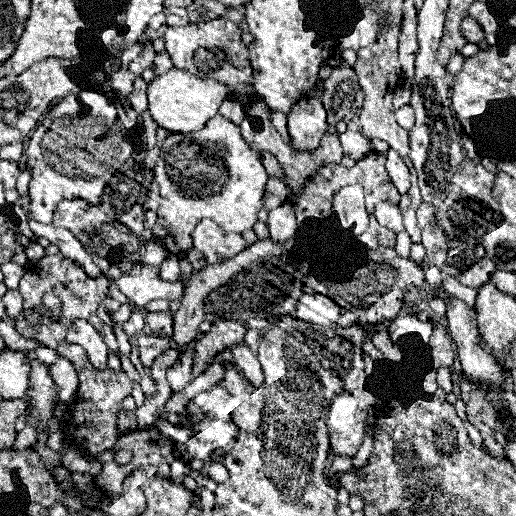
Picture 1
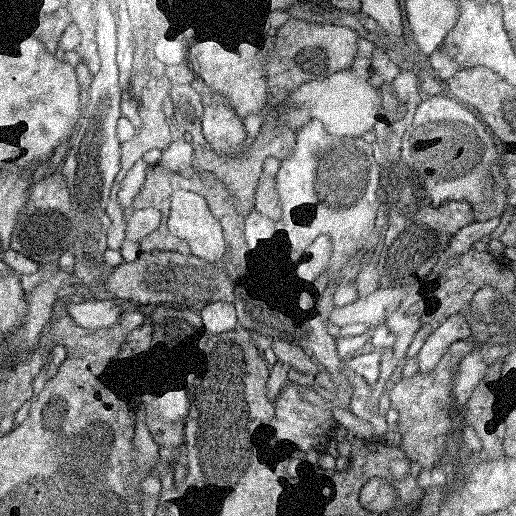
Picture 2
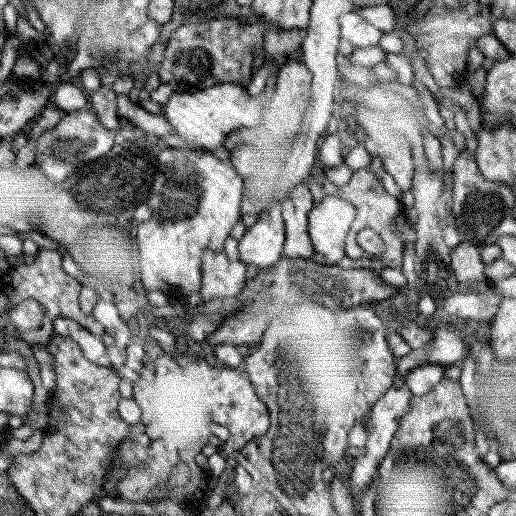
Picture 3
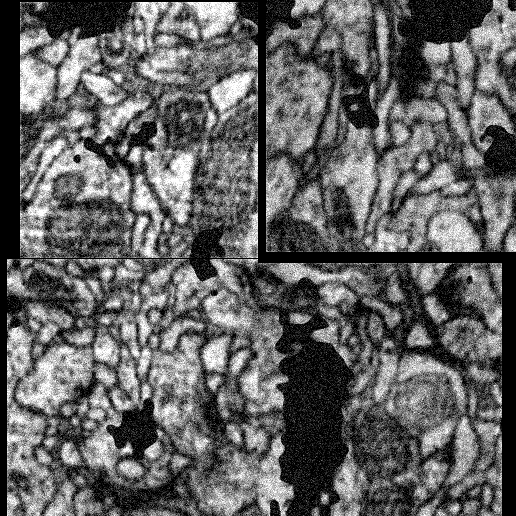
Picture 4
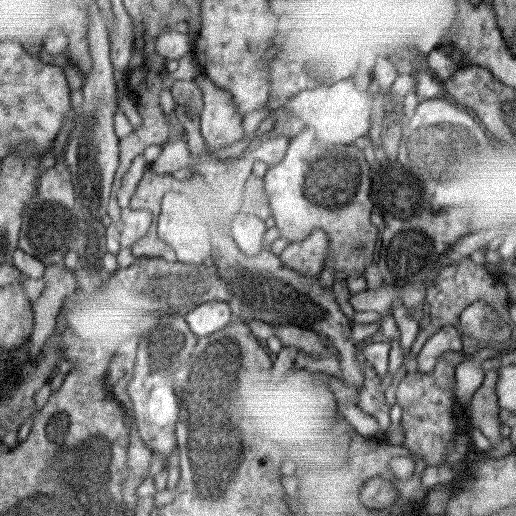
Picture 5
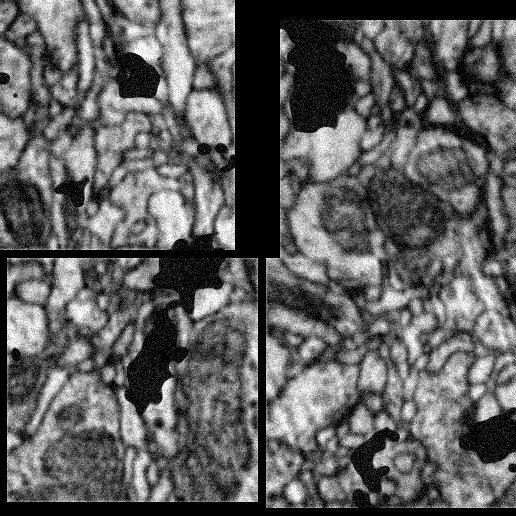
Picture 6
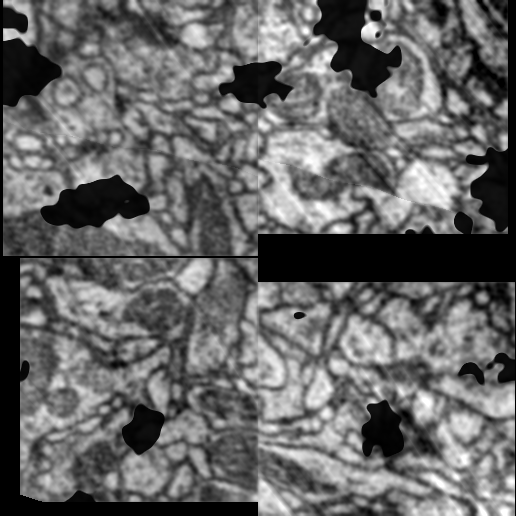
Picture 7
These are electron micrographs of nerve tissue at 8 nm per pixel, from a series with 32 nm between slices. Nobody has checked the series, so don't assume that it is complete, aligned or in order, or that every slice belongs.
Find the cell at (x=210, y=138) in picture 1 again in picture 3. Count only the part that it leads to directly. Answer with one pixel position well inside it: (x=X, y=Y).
(x=195, y=200)

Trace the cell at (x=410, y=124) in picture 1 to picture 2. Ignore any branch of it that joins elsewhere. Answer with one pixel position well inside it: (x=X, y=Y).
(x=126, y=131)

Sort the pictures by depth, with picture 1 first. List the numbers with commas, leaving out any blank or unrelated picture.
1, 2, 5, 7, 4, 6, 3

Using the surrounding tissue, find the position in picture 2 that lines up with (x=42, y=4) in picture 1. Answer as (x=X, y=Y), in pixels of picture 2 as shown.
(x=491, y=14)

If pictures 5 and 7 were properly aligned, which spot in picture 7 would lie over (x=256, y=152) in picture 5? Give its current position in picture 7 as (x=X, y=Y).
(x=339, y=298)

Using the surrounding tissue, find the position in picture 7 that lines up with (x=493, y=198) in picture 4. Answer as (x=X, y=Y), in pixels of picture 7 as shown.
(x=302, y=332)

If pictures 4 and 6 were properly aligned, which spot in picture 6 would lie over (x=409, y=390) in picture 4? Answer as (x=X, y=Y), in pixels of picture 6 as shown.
(x=431, y=159)

